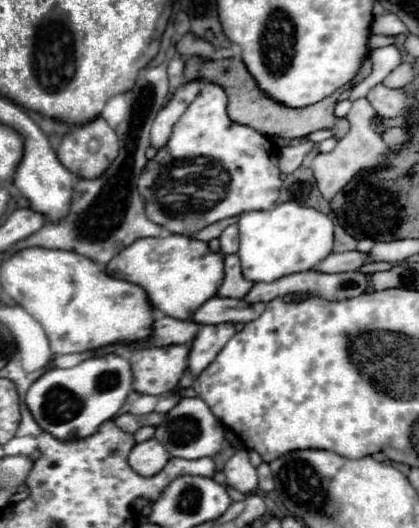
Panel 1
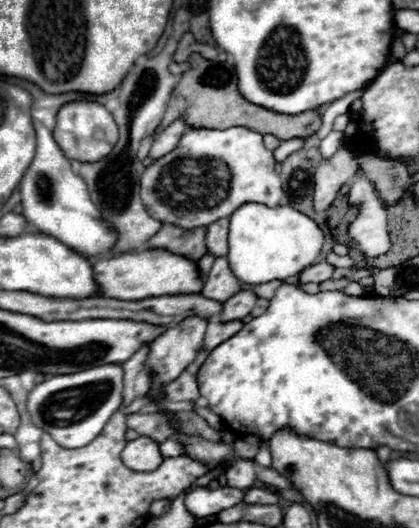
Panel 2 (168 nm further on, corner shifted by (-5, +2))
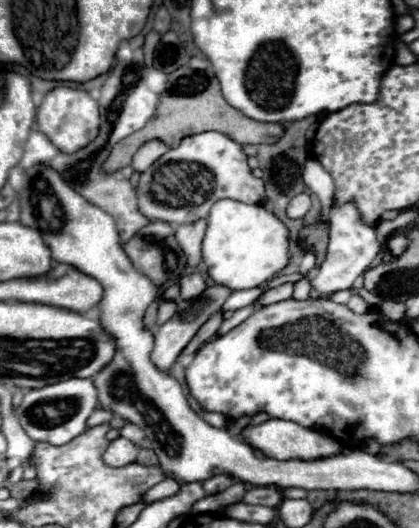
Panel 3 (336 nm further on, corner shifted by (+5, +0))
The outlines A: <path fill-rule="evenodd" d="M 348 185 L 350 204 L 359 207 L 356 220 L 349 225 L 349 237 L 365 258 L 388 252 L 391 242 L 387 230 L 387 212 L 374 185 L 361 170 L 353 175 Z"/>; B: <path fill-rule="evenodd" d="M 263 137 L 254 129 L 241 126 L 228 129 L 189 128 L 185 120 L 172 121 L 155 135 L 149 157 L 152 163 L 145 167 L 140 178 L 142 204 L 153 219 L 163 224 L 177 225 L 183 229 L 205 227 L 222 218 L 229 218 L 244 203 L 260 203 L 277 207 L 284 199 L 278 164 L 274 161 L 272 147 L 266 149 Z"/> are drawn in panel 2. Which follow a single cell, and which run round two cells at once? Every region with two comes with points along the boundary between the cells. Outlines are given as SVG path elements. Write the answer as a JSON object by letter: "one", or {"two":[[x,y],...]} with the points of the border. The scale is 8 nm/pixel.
{"A":"one","B":{"two":[[188,128],[181,134],[179,141],[171,150],[152,160]]}}

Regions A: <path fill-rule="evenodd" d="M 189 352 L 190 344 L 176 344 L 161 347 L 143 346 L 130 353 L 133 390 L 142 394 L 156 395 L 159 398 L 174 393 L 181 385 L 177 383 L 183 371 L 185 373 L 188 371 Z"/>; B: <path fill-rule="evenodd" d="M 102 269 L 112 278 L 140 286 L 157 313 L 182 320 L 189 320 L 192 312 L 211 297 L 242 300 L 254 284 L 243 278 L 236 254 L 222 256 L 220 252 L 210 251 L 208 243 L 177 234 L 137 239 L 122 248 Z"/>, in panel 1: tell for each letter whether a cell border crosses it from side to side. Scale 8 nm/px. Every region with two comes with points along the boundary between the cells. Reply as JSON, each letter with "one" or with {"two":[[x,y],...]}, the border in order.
{"A":"one","B":{"two":[[223,256],[223,275],[215,289],[216,295]]}}

